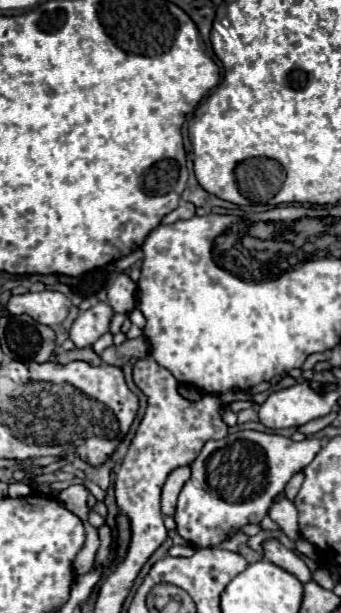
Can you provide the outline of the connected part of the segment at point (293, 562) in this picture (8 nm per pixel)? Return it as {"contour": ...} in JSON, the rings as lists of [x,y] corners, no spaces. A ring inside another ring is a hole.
{"contour":[[[265,541],[265,559],[269,559],[271,563],[275,563],[277,567],[289,571],[291,575],[295,575],[301,583],[307,583],[311,581],[311,575],[309,575],[309,569],[307,565],[299,559],[297,553],[289,551],[287,547],[283,547],[279,541]]]}

